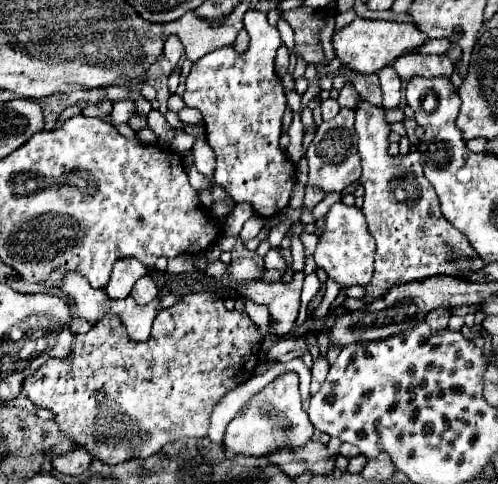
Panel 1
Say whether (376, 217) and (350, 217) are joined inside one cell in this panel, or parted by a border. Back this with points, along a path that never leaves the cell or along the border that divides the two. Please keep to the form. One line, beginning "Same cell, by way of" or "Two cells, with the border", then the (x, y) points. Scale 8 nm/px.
Two cells, with the border (361, 209), (366, 217), (368, 232), (370, 232), (376, 243), (374, 273), (371, 282), (366, 287)

